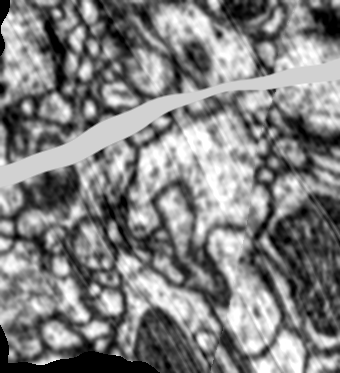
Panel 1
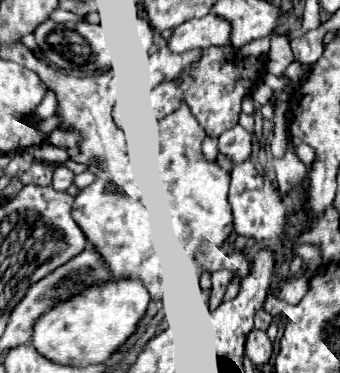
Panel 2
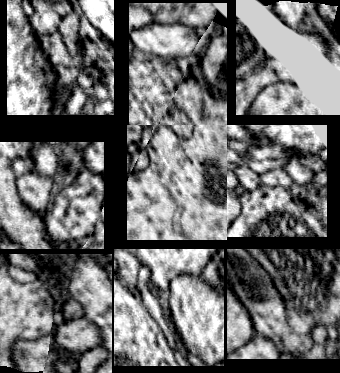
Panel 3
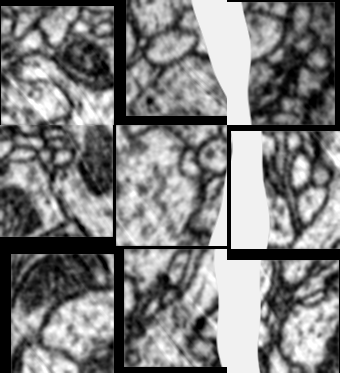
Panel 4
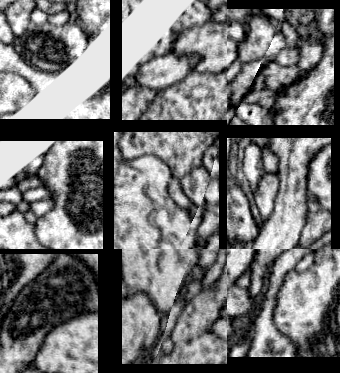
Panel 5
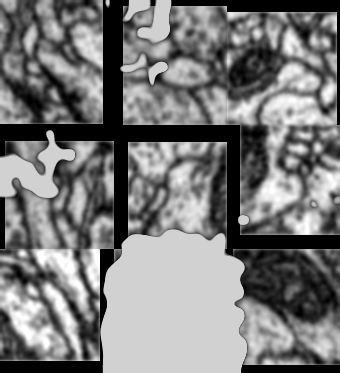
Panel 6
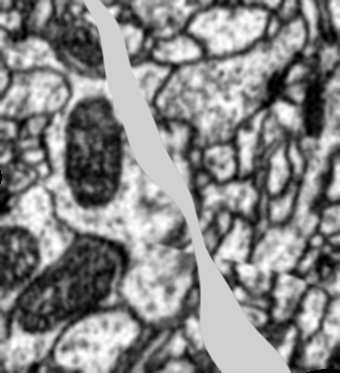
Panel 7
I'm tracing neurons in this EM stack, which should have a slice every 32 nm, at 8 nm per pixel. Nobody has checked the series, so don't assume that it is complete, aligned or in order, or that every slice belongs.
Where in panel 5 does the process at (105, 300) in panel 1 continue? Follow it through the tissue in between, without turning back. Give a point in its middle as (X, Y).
(234, 303)

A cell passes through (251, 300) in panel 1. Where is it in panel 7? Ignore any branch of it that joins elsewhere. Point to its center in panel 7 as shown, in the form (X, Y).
(94, 347)

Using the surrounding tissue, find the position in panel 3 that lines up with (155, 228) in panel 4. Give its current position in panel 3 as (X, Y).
(163, 218)

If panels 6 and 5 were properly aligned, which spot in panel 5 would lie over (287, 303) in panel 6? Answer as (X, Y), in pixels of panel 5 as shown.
(42, 325)

